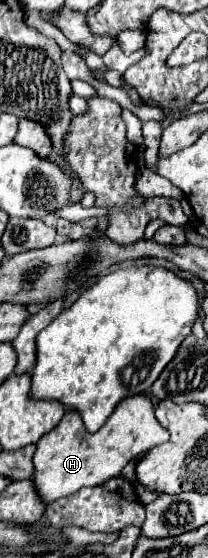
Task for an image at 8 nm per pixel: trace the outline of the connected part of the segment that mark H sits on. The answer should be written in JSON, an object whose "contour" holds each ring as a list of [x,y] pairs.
{"contour":[[[131,395],[129,399],[123,399],[115,407],[107,423],[95,433],[85,431],[81,415],[67,409],[59,425],[53,431],[45,433],[37,443],[37,451],[33,455],[35,463],[33,481],[37,493],[45,503],[51,503],[61,497],[77,493],[81,487],[103,485],[105,481],[119,477],[123,467],[133,457],[149,451],[155,445],[165,443],[167,439],[169,431],[165,431],[165,427],[157,423],[153,415],[153,401],[149,395]]]}

